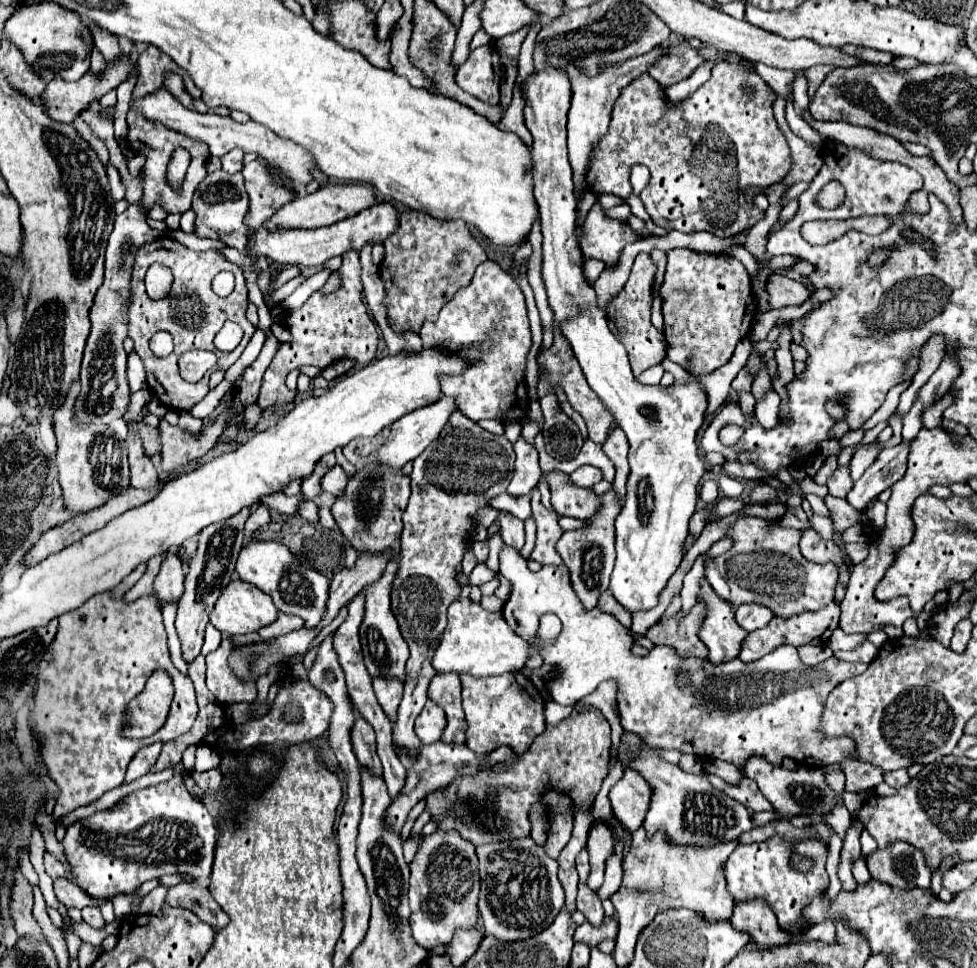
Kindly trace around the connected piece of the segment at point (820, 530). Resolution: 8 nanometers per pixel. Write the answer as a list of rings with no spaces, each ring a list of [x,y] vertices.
[[[812,516],[810,518],[810,524],[812,528],[816,530],[816,534],[820,534],[820,538],[824,540],[834,540],[834,524],[830,518],[824,518],[824,516]]]

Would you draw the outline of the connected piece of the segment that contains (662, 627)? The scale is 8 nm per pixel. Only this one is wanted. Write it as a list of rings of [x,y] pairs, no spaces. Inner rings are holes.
[[[698,596],[696,604],[686,616],[678,612],[672,618],[662,618],[658,628],[648,630],[648,638],[654,644],[672,646],[684,658],[694,656],[708,660],[706,646],[702,640],[698,640],[698,626],[702,626],[702,618],[706,618],[706,602],[702,602],[702,596]]]

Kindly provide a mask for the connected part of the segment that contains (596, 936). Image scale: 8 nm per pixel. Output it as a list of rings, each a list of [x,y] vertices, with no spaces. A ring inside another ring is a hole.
[[[604,918],[604,926],[592,926],[590,922],[584,922],[576,928],[574,932],[574,942],[584,942],[588,944],[590,948],[598,946],[602,940],[606,938],[616,938],[618,934],[618,926],[616,926],[616,920],[614,918]]]

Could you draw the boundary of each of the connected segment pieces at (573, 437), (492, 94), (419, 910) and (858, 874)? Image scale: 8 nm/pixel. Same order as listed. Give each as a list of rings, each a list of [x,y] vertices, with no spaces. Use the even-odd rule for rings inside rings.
[[[556,394],[540,398],[540,406],[546,416],[546,426],[542,432],[546,442],[546,452],[556,460],[576,458],[578,450],[584,444],[576,422],[558,410]]]
[[[483,45],[470,53],[468,60],[458,68],[458,86],[478,100],[498,104],[502,66],[500,54],[491,45]]]
[[[436,830],[432,836],[424,836],[420,848],[410,862],[410,926],[414,940],[432,950],[438,944],[452,940],[456,930],[474,928],[480,920],[478,912],[478,856],[472,842],[458,838],[454,830]]]
[[[856,860],[852,872],[854,872],[854,878],[856,878],[858,882],[870,882],[870,880],[872,880],[872,876],[870,876],[870,872],[868,872],[864,860]]]

